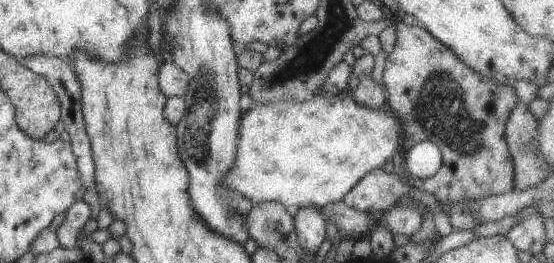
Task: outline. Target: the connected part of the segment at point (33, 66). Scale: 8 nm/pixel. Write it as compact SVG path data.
M38 54L37 56L30 56L30 58L24 58L20 62L37 75L44 76L54 89L54 92L58 94L58 98L61 104L61 119L65 124L65 130L70 136L70 144L72 145L73 153L75 154L78 172L80 172L80 180L85 190L94 190L98 194L98 188L96 188L96 180L94 180L95 164L93 161L93 154L91 151L91 144L88 133L84 129L85 118L83 117L82 110L82 86L78 82L78 76L69 63L68 58L60 58L60 56L48 56L48 54Z

